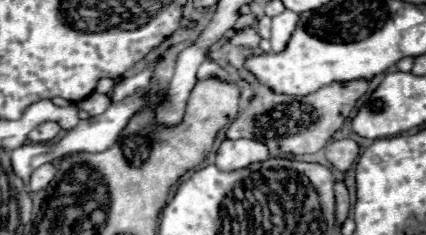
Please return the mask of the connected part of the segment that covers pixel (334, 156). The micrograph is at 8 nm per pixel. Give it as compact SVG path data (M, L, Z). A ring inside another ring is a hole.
M334 140L324 148L324 152L336 170L348 172L358 156L358 144L354 140Z

